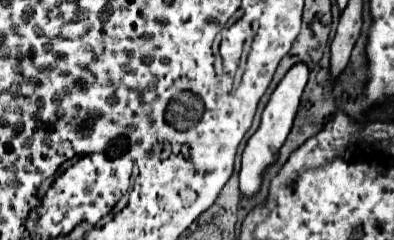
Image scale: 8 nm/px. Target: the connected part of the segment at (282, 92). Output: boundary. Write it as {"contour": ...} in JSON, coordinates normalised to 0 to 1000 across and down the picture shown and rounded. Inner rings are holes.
{"contour":[[[756,263],[746,271],[726,321],[706,346],[701,379],[690,388],[670,471],[665,471],[665,504],[660,504],[660,529],[655,546],[629,579],[629,604],[614,638],[614,704],[609,704],[609,804],[619,821],[640,821],[660,796],[665,779],[665,738],[670,738],[670,713],[701,679],[706,663],[706,629],[711,613],[721,604],[736,538],[741,538],[741,504],[751,488],[751,463],[756,463],[756,438],[761,438],[761,396],[772,379],[772,354],[782,338],[782,279]]]}

